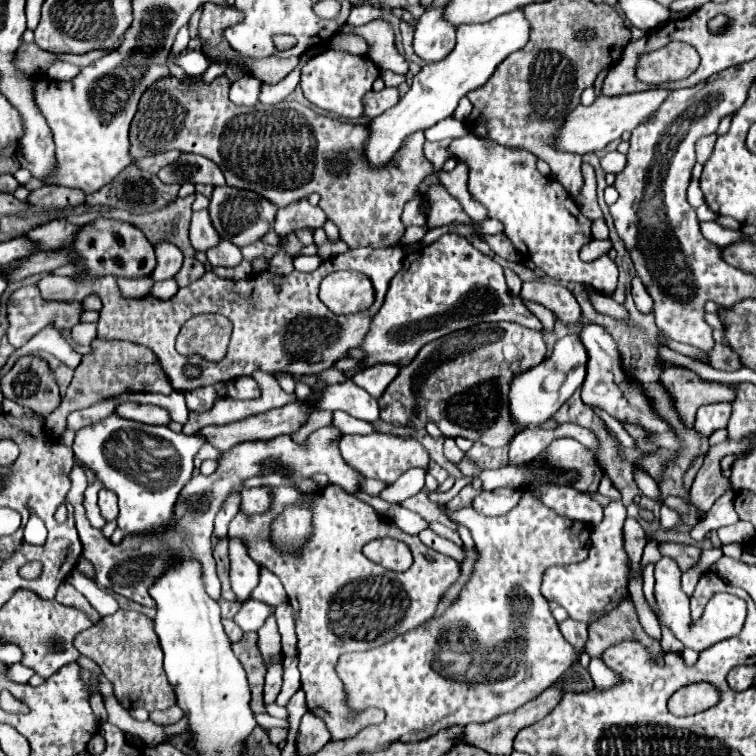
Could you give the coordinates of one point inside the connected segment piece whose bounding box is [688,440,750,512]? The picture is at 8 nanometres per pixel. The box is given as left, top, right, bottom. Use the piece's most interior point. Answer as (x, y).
(709, 483)

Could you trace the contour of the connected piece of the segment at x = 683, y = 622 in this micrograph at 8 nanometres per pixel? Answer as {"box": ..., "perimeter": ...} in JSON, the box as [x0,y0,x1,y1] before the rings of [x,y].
{"box":[654,556,746,652],"perimeter":[[[662,556],[660,562],[656,562],[656,586],[654,586],[654,598],[656,598],[656,618],[660,624],[664,624],[686,648],[692,648],[694,652],[704,652],[704,648],[710,648],[712,644],[732,638],[742,630],[744,618],[746,618],[746,602],[732,594],[716,594],[710,598],[704,614],[700,620],[690,618],[690,598],[680,586],[682,570],[678,568],[676,560],[670,556]]]}

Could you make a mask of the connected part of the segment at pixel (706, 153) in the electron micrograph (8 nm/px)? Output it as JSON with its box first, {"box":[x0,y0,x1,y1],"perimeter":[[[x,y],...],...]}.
{"box":[696,134,716,164],"perimeter":[[[714,134],[698,140],[698,144],[696,144],[696,156],[698,156],[698,162],[700,164],[706,164],[708,162],[708,158],[712,154],[712,148],[714,148],[714,142],[716,142],[716,136]]]}

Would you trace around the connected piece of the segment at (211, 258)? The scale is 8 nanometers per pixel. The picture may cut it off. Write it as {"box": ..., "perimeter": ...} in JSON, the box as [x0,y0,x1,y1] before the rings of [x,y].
{"box":[206,240,242,268],"perimeter":[[[220,240],[220,244],[210,248],[206,252],[206,256],[208,256],[208,262],[212,268],[216,268],[216,266],[232,268],[232,266],[238,266],[242,262],[240,248],[236,244],[232,244],[230,240]]]}

